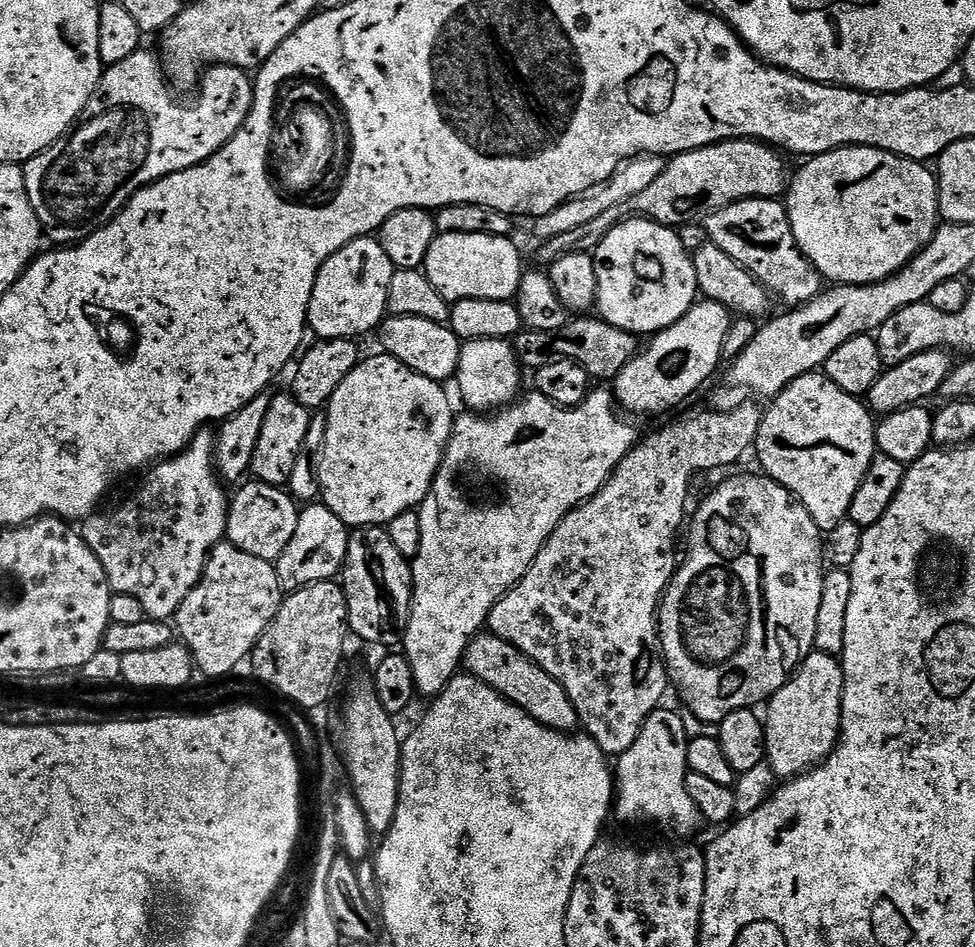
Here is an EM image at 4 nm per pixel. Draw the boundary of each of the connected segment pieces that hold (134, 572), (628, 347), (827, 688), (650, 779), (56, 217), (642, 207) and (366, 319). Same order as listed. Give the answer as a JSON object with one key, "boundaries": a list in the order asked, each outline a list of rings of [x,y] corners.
{"boundaries":[[[[208,430],[197,432],[196,437],[178,456],[169,456],[149,467],[143,473],[144,481],[129,500],[121,502],[109,512],[97,510],[82,524],[85,542],[94,550],[113,593],[130,594],[142,602],[145,617],[171,621],[182,606],[186,594],[204,577],[204,567],[216,545],[225,539],[228,531],[229,493],[224,493],[216,468],[216,436]]],[[[580,314],[569,319],[568,324],[561,326],[559,330],[534,330],[533,328],[521,330],[514,337],[514,347],[521,369],[535,370],[559,358],[578,362],[578,366],[582,366],[582,370],[586,370],[586,374],[591,376],[593,381],[612,382],[634,359],[636,353],[641,351],[642,344],[636,340],[639,339],[635,332],[622,330],[592,314]]],[[[809,652],[792,678],[766,704],[768,716],[764,720],[764,750],[766,762],[777,778],[801,776],[832,753],[840,737],[843,701],[844,670],[841,661],[825,652]]],[[[657,710],[646,718],[634,746],[623,752],[614,764],[614,796],[618,803],[615,805],[615,815],[620,815],[624,820],[632,820],[641,816],[644,820],[653,820],[656,824],[673,824],[680,832],[692,832],[702,824],[700,808],[690,798],[688,789],[688,741],[684,716],[676,712]]],[[[141,50],[134,54],[130,54],[130,58],[125,58],[123,62],[107,65],[107,67],[103,69],[100,77],[100,84],[94,90],[90,102],[84,108],[84,112],[80,116],[75,127],[69,131],[68,135],[61,138],[61,140],[55,140],[47,150],[40,152],[33,160],[29,160],[23,165],[24,185],[26,186],[28,201],[34,206],[34,214],[40,220],[43,235],[47,237],[47,239],[49,236],[54,242],[53,245],[75,246],[79,244],[80,241],[85,240],[87,236],[93,236],[98,229],[104,228],[110,221],[116,219],[116,215],[118,215],[118,213],[128,204],[128,199],[130,199],[135,192],[142,191],[143,188],[153,184],[155,180],[161,180],[175,172],[190,170],[194,166],[206,162],[214,154],[221,152],[221,150],[236,137],[238,130],[243,128],[244,124],[247,122],[248,113],[252,110],[254,80],[245,69],[236,68],[232,64],[211,65],[211,67],[203,73],[202,79],[199,81],[199,84],[201,83],[200,93],[198,93],[193,100],[184,101],[179,100],[179,98],[172,93],[173,85],[166,75],[166,69],[162,63],[161,57],[157,55],[155,51],[152,52]]],[[[724,140],[721,144],[711,144],[705,148],[678,154],[671,157],[665,163],[662,174],[658,174],[658,178],[654,178],[654,182],[650,182],[650,186],[646,186],[646,190],[634,194],[634,198],[630,198],[618,206],[610,206],[610,210],[598,214],[598,218],[593,218],[591,222],[578,226],[578,230],[566,230],[566,234],[545,239],[543,241],[544,249],[541,250],[540,256],[544,262],[551,262],[557,260],[559,256],[565,256],[571,252],[595,253],[602,238],[606,238],[606,234],[610,234],[610,230],[614,230],[614,226],[618,226],[624,220],[632,217],[656,220],[660,224],[665,224],[667,228],[679,229],[681,224],[695,224],[701,218],[707,218],[711,212],[722,210],[734,202],[771,200],[783,197],[786,192],[783,158],[785,159],[777,149],[764,143],[763,140]]],[[[363,236],[342,246],[318,270],[308,307],[308,328],[316,331],[321,340],[361,338],[367,332],[375,333],[388,312],[390,278],[396,270],[379,239]]]]}

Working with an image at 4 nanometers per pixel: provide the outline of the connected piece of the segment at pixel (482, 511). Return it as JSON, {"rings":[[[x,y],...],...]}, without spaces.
{"rings":[[[593,387],[588,397],[577,408],[563,408],[550,402],[550,398],[546,398],[541,392],[532,390],[529,391],[528,397],[525,395],[491,414],[468,414],[472,416],[457,415],[455,417],[452,436],[448,439],[438,474],[434,478],[427,498],[418,509],[421,524],[421,545],[418,546],[415,559],[411,561],[412,613],[408,615],[408,625],[402,641],[402,653],[408,660],[410,669],[413,670],[415,691],[421,697],[422,695],[428,696],[427,698],[439,696],[441,690],[458,675],[462,668],[464,651],[467,650],[468,643],[475,636],[480,635],[482,629],[487,625],[490,610],[494,610],[497,602],[524,577],[526,570],[534,562],[534,558],[540,553],[544,543],[550,538],[550,534],[554,534],[554,530],[562,522],[562,518],[566,518],[566,514],[573,512],[579,504],[586,503],[591,496],[598,494],[598,490],[602,490],[602,486],[608,481],[608,477],[612,475],[614,469],[620,465],[622,458],[626,458],[629,450],[635,448],[641,439],[642,432],[639,432],[628,421],[631,419],[627,415],[622,414],[615,395],[609,389],[607,392],[604,388],[607,387]]]}

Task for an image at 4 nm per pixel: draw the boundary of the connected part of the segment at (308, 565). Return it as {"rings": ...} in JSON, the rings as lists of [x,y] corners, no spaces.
{"rings":[[[312,502],[300,508],[298,526],[294,526],[294,538],[286,542],[286,550],[274,562],[285,593],[296,592],[299,588],[314,582],[331,580],[341,575],[348,549],[349,525],[343,524],[322,502]]]}

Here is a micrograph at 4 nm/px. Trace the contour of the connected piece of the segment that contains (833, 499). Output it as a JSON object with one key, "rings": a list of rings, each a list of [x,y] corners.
{"rings":[[[820,370],[807,372],[806,375],[800,376],[794,382],[790,382],[780,392],[780,395],[775,397],[769,404],[772,405],[769,406],[768,412],[766,408],[766,411],[763,413],[754,445],[757,457],[760,459],[763,475],[770,477],[774,482],[778,482],[791,496],[795,496],[800,501],[801,506],[808,511],[810,518],[814,518],[814,522],[819,526],[821,533],[827,534],[848,519],[850,502],[854,502],[854,494],[858,494],[858,486],[862,486],[862,478],[866,478],[866,470],[870,470],[870,462],[875,458],[878,451],[876,447],[877,421],[863,399],[846,394],[846,390],[834,386],[834,382],[830,382],[830,378]]]}

